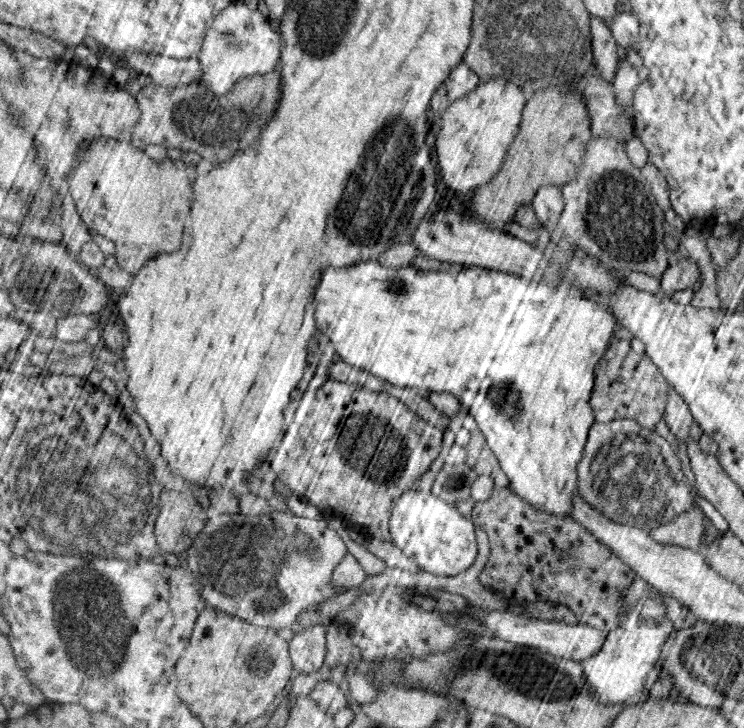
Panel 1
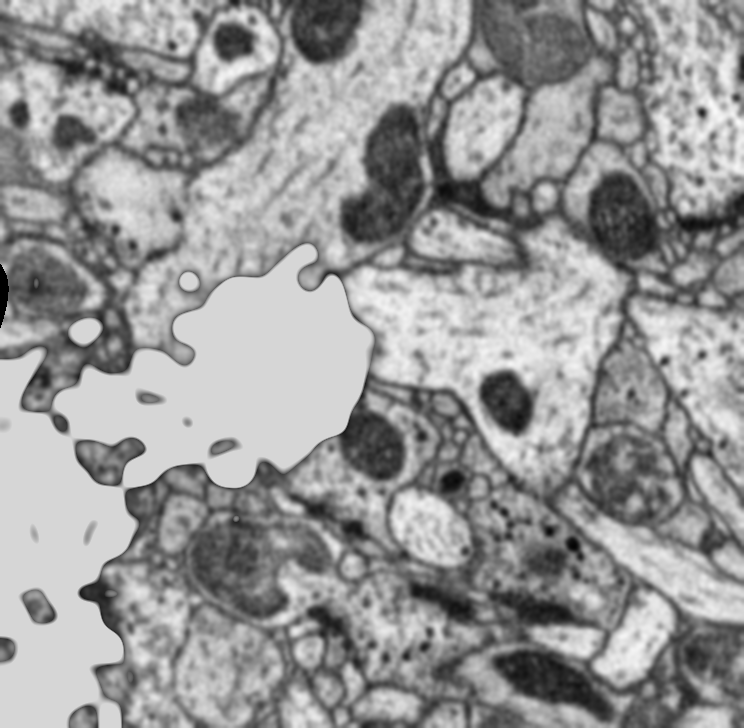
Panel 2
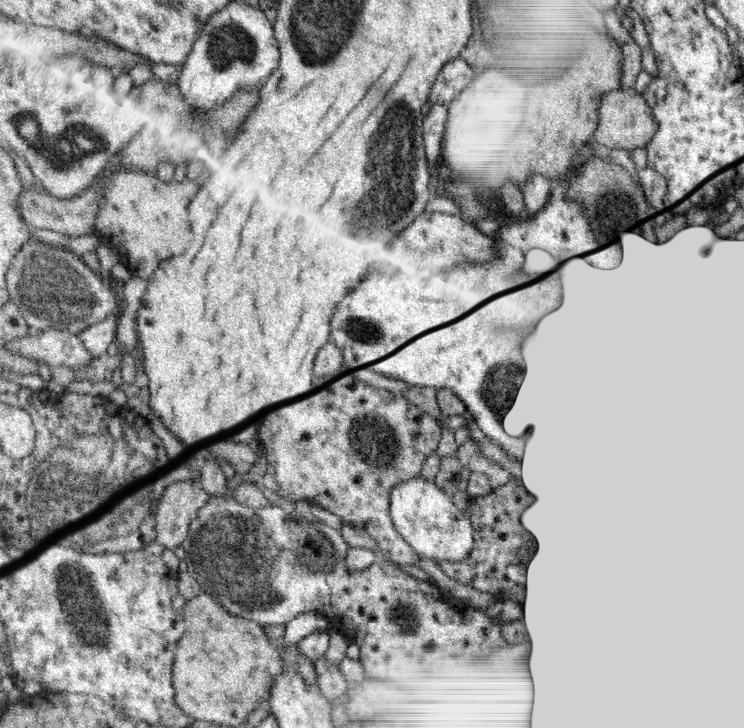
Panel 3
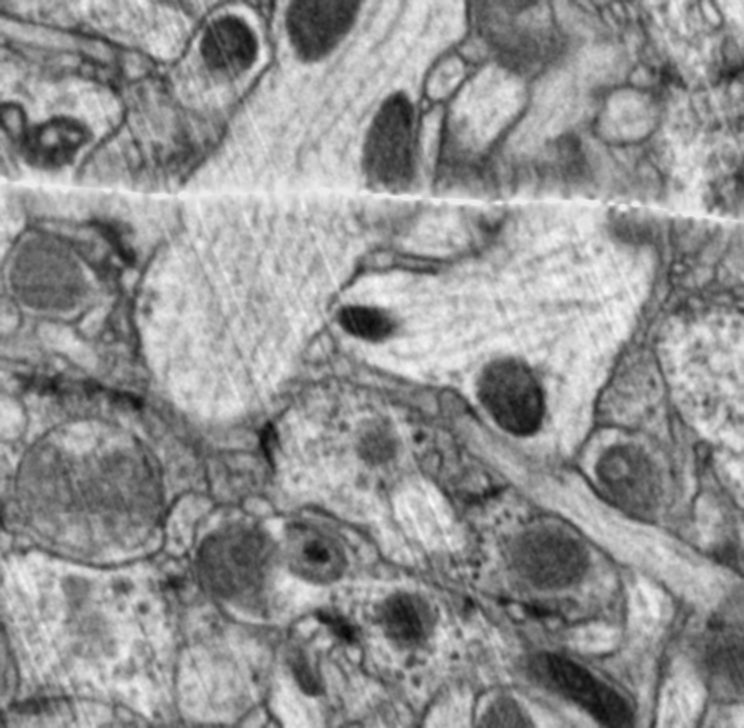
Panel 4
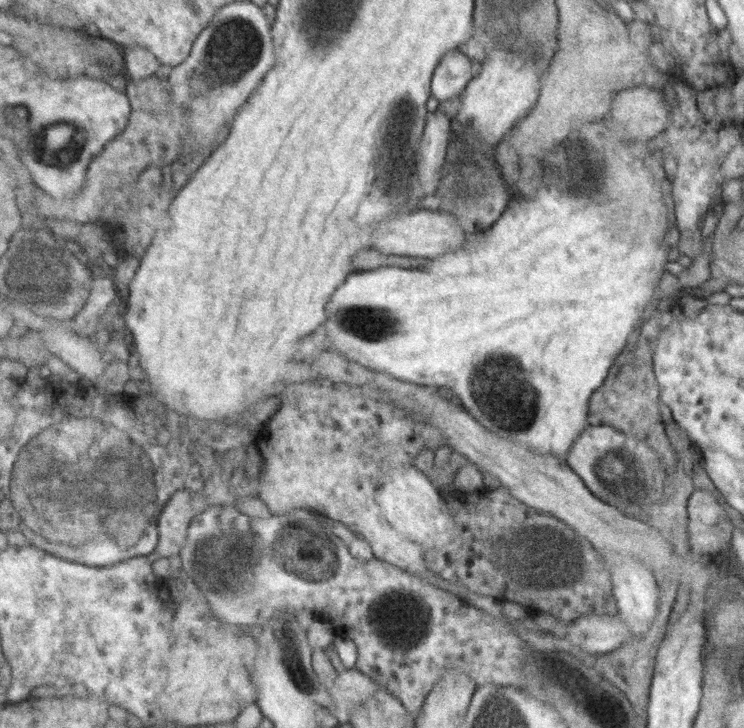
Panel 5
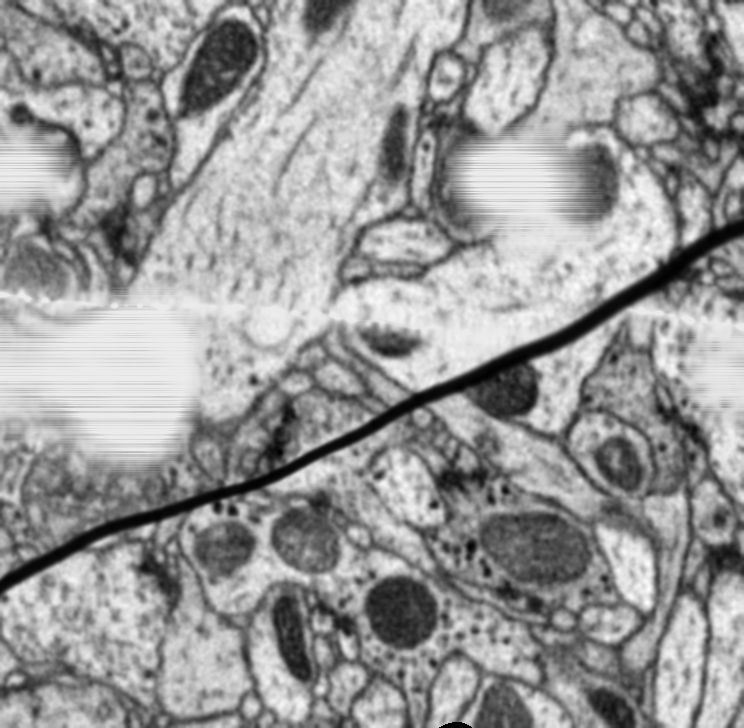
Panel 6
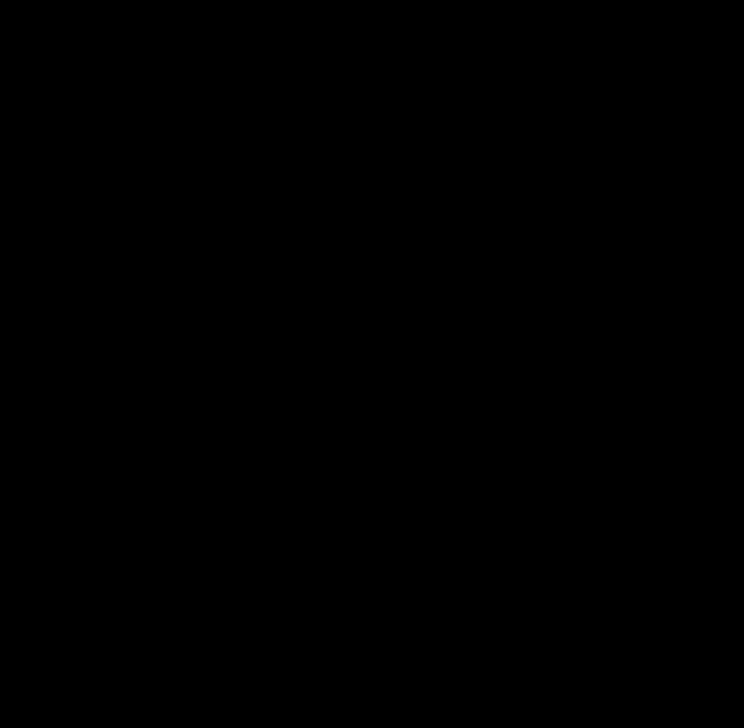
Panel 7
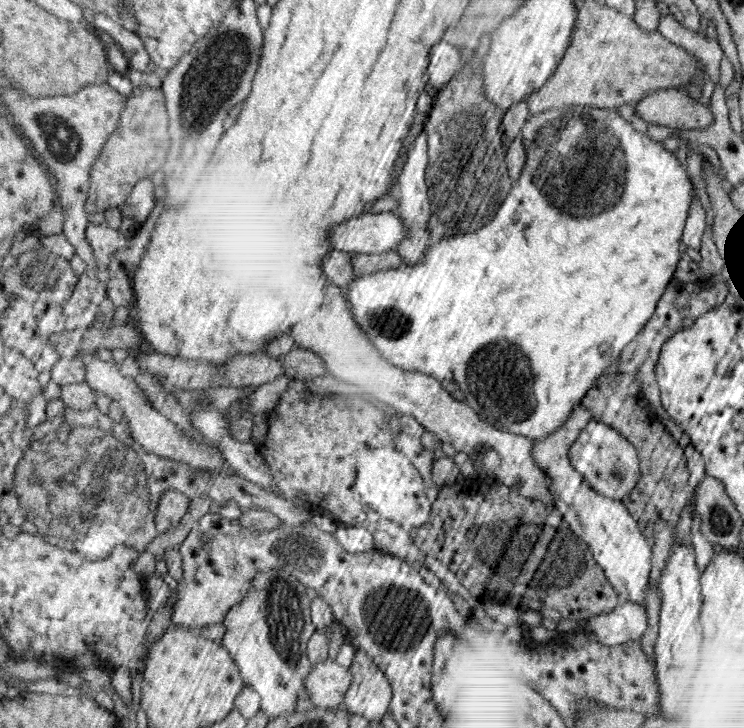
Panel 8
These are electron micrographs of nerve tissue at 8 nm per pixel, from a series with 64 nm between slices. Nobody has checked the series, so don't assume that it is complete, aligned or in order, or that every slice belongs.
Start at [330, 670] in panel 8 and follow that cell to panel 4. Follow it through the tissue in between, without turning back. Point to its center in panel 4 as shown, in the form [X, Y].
[365, 692]

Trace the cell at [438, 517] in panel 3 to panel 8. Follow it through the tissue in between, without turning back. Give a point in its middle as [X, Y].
[388, 479]

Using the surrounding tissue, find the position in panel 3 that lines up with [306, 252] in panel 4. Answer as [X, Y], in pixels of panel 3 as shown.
[311, 261]

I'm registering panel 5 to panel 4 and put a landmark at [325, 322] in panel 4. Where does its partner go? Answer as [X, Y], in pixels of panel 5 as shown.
[319, 322]

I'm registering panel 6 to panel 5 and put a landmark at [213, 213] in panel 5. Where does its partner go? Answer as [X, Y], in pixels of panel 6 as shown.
[209, 217]

